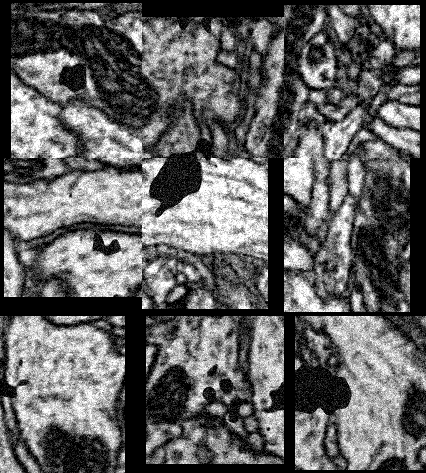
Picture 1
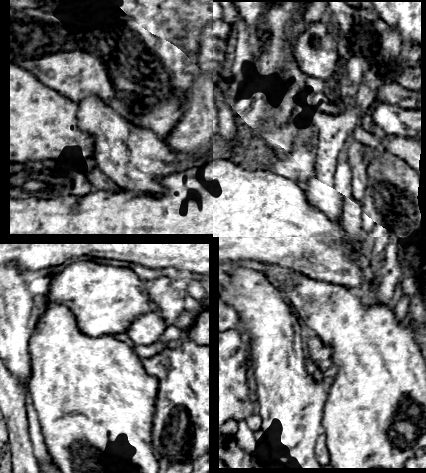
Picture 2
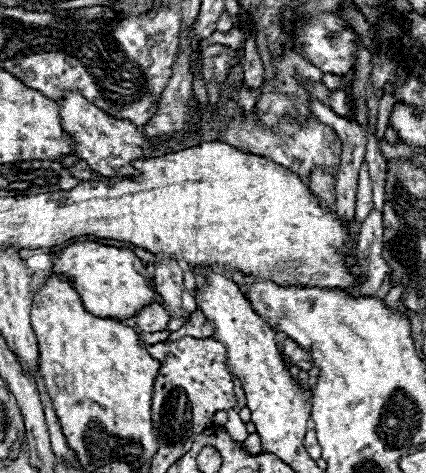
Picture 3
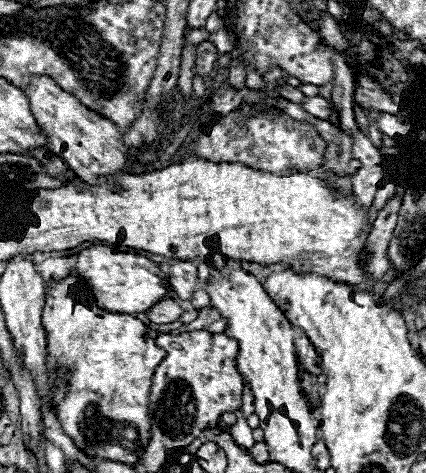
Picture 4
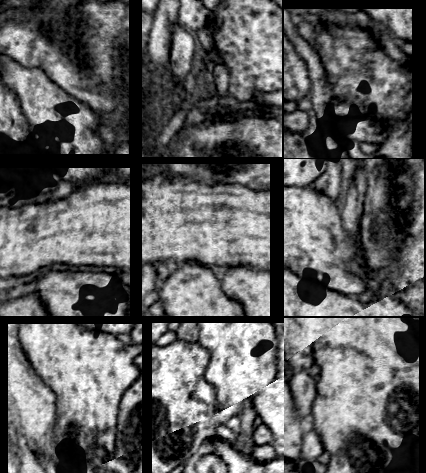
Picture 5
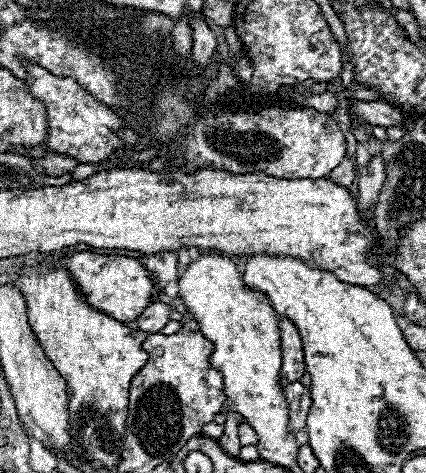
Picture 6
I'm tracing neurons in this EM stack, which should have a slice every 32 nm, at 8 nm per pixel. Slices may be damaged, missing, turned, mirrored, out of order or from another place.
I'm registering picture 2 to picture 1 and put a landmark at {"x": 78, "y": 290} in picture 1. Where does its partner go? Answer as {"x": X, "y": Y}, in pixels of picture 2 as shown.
{"x": 78, "y": 319}

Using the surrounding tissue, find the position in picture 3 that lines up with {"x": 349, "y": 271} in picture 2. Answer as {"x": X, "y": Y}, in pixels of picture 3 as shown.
{"x": 327, "y": 273}

